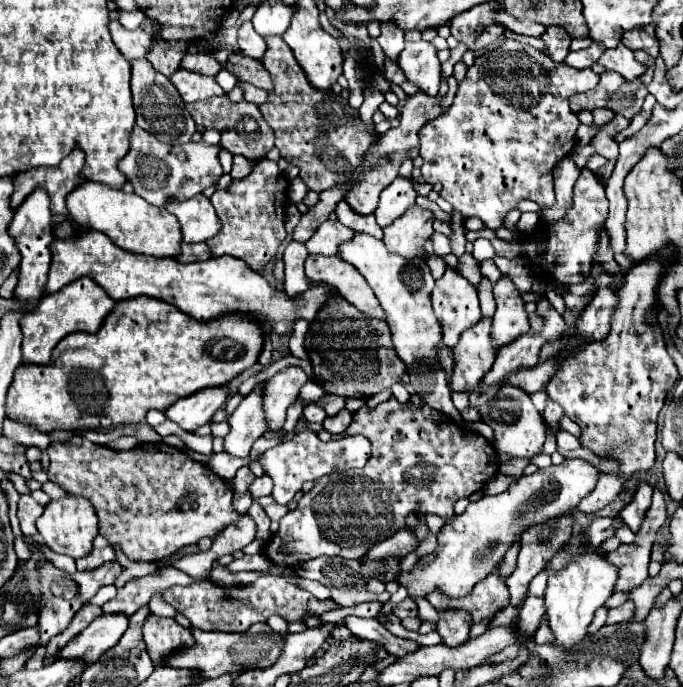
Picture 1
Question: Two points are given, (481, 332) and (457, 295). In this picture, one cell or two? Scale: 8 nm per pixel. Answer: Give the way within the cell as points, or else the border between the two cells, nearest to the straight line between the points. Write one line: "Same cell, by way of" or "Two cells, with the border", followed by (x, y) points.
Two cells, with the border (453, 349), (457, 345), (461, 334), (468, 330), (468, 327), (477, 323), (478, 319), (482, 317)

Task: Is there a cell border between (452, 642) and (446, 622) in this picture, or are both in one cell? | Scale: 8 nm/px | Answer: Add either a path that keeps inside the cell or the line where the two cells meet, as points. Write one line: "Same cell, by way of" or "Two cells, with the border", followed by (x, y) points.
Same cell, by way of (447, 632)

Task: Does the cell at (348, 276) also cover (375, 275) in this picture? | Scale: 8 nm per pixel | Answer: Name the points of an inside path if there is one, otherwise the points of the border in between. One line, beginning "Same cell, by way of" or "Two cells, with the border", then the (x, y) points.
Two cells, with the border (338, 255), (345, 262), (352, 264), (373, 289), (377, 300), (379, 300), (382, 309), (387, 315), (386, 322)

